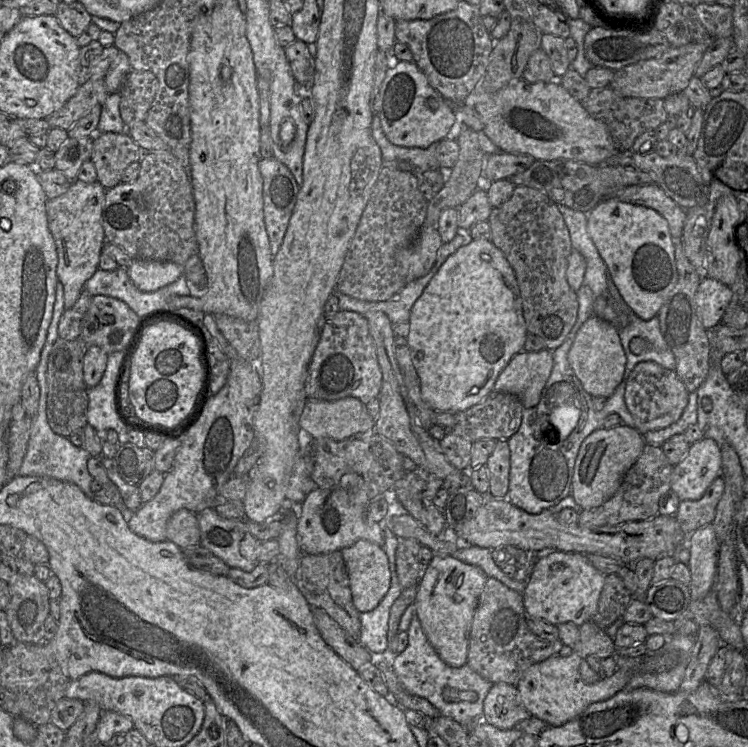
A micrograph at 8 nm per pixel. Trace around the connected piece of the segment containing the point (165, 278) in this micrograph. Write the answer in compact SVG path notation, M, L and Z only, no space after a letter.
M133 258L127 273L133 284L143 292L153 292L176 281L184 266L168 261Z

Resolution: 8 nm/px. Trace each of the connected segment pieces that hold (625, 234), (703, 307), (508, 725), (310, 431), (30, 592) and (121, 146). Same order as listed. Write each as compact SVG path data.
M605 198L587 213L587 233L631 311L643 320L657 316L678 276L666 219L649 207Z
M707 276L700 281L695 294L695 311L704 329L721 323L731 297L730 287L720 281Z
M504 682L492 684L483 701L483 721L508 730L530 717L532 715L525 709L516 686Z
M349 396L335 401L308 399L300 416L299 425L303 438L330 438L341 441L355 434L374 431L375 420L369 415L365 404Z
M17 573L8 582L8 587L10 600L4 611L15 641L27 644L45 642L45 620L50 614L45 582L34 575Z
M127 132L96 133L90 157L96 169L96 180L106 189L118 185L127 166L139 162L143 153Z

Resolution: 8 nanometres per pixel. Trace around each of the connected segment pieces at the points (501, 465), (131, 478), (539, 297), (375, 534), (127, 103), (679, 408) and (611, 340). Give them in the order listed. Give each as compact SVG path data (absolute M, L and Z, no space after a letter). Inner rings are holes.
M497 440L484 466L489 473L489 490L483 495L495 499L506 499L510 470L510 450L506 440Z
M131 442L120 444L113 457L114 466L125 482L139 485L154 470L154 452Z
M516 186L506 202L492 208L487 222L490 241L503 252L515 274L527 333L541 338L544 349L552 352L566 339L578 312L576 292L566 279L572 245L563 217L542 191Z
M316 487L305 498L301 506L301 515L297 524L297 542L304 554L322 554L340 551L342 548L355 543L358 540L368 540L383 547L384 536L380 524L369 521L366 517L367 506L354 505L349 501L349 493L341 487L334 489L321 489Z
M130 71L119 92L119 111L126 126L145 121L158 90L158 79L149 71Z
M646 361L638 363L628 376L624 402L634 419L634 428L643 435L675 423L688 403L688 394L675 371L665 369L655 362Z
M591 316L581 325L567 359L583 389L592 398L610 397L622 380L626 364L626 356L620 342L618 329L597 316Z

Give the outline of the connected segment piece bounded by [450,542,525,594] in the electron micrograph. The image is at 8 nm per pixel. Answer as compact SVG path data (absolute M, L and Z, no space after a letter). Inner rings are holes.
M457 542L458 549L450 556L464 563L480 567L487 577L495 578L508 588L521 593L524 591L525 583L507 577L494 563L491 550L479 546L468 545L465 542Z

